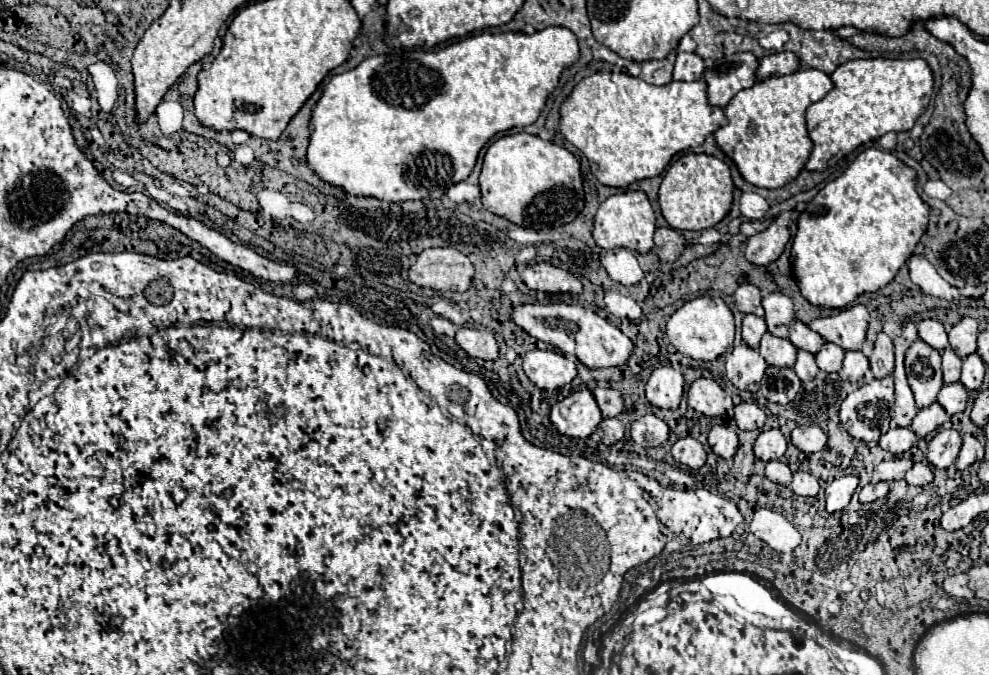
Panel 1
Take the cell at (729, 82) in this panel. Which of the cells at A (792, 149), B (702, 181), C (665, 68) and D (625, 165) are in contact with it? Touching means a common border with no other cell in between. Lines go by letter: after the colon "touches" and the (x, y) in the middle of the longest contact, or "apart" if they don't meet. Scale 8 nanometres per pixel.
A: touches (740, 91)
B: apart
C: apart
D: touches (707, 96)

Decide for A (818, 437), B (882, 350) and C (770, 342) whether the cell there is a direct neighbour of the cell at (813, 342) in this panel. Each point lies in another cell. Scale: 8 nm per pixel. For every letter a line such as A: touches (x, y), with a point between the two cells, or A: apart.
A: apart
B: apart
C: touches (792, 343)

